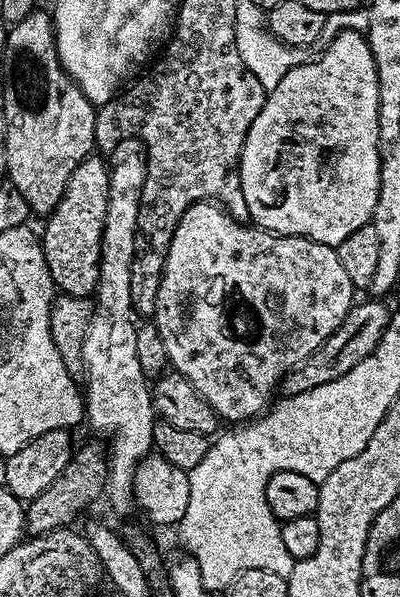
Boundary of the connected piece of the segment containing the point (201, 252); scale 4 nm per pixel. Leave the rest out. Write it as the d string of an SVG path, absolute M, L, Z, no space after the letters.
M208 202L191 203L186 213L182 213L174 229L174 237L168 246L168 255L164 259L164 276L156 298L159 306L154 312L154 326L162 337L162 345L166 345L169 364L179 374L187 377L190 385L194 385L196 392L214 408L221 420L229 419L229 424L240 425L257 418L269 406L268 398L271 397L272 390L274 392L277 390L280 380L292 368L300 366L304 360L309 359L338 330L346 313L354 305L354 298L352 299L354 288L346 269L342 269L342 261L338 257L335 246L315 243L310 237L299 235L273 235L271 230L261 231L255 225L243 227L234 216L227 215L222 208Z

